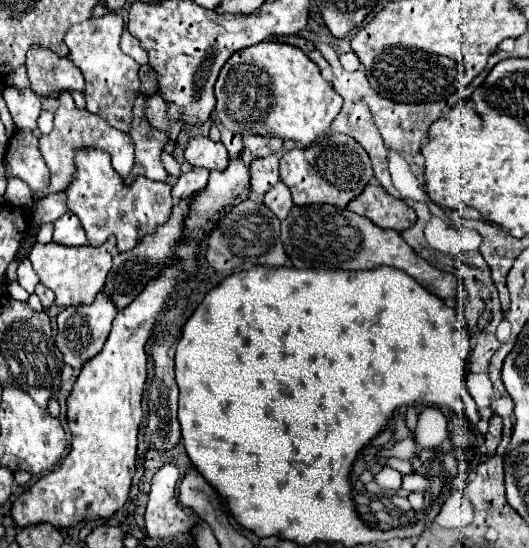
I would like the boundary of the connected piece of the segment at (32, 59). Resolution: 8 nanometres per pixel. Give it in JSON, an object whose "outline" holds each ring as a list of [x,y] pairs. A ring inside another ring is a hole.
{"outline":[[[43,46],[29,48],[27,72],[31,90],[37,92],[37,96],[49,96],[51,92],[63,90],[81,92],[85,86],[81,70],[69,58],[61,58]]]}

